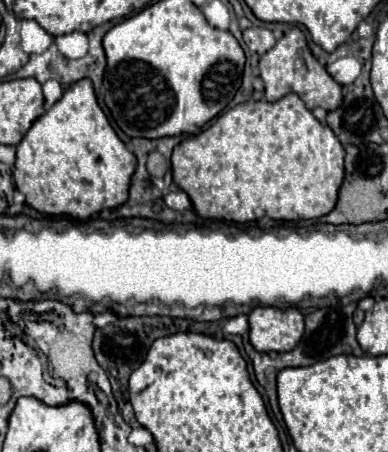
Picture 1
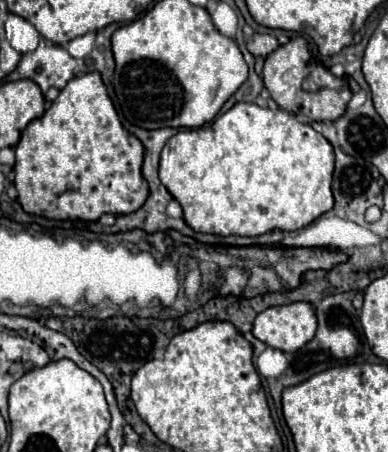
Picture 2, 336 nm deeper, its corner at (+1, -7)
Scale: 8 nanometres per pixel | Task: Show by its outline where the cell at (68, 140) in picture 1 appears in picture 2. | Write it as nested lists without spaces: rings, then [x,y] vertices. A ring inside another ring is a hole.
[[[99,72],[69,80],[51,108],[23,130],[15,152],[15,188],[27,214],[94,222],[103,214],[131,214],[149,198],[149,186],[141,174],[145,148],[121,126]]]

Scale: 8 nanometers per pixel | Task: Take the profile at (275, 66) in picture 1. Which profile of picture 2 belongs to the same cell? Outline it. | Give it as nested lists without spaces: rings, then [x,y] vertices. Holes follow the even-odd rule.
[[[293,38],[285,46],[279,46],[265,60],[263,82],[271,98],[287,112],[303,114],[315,122],[333,122],[337,120],[351,100],[351,88],[343,78],[333,76],[323,64],[317,64],[309,50],[305,38]]]

